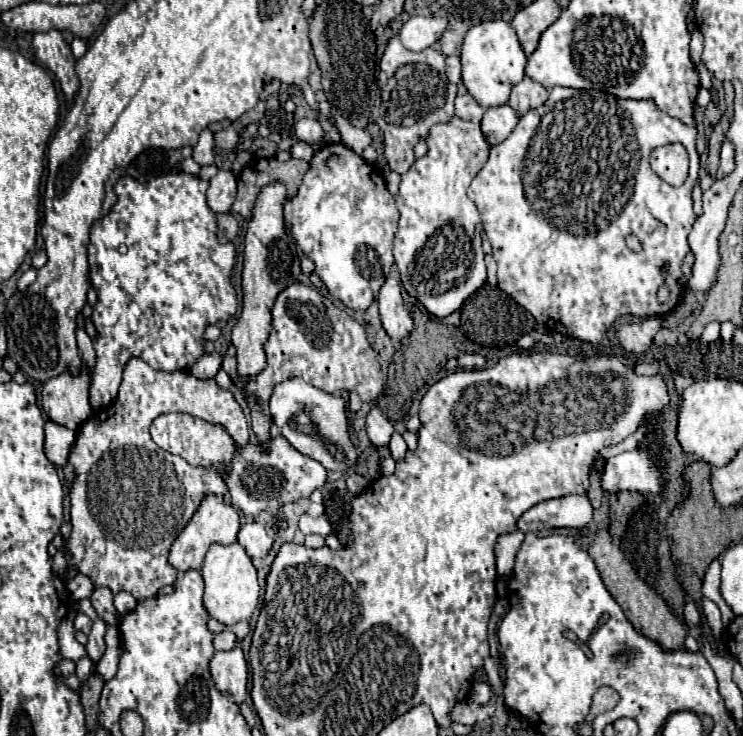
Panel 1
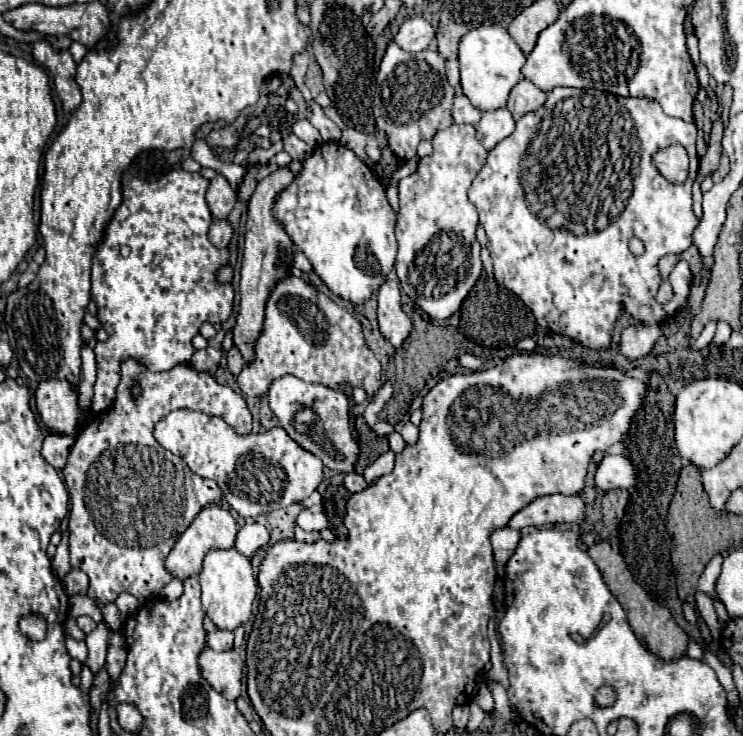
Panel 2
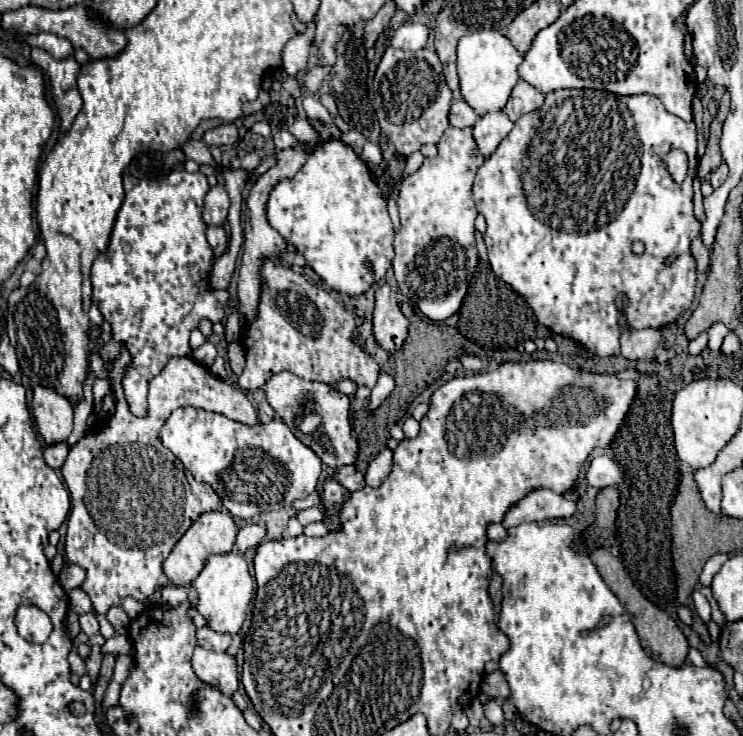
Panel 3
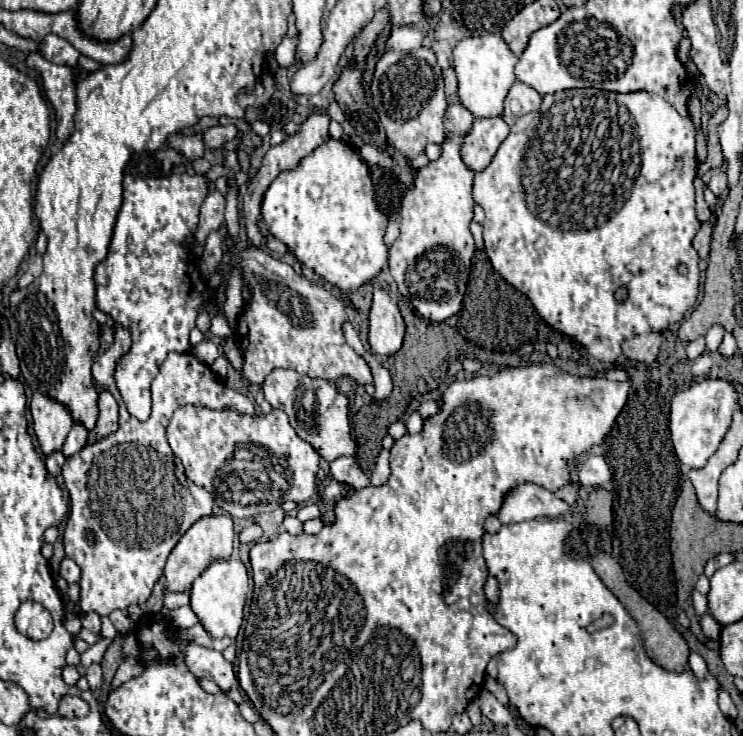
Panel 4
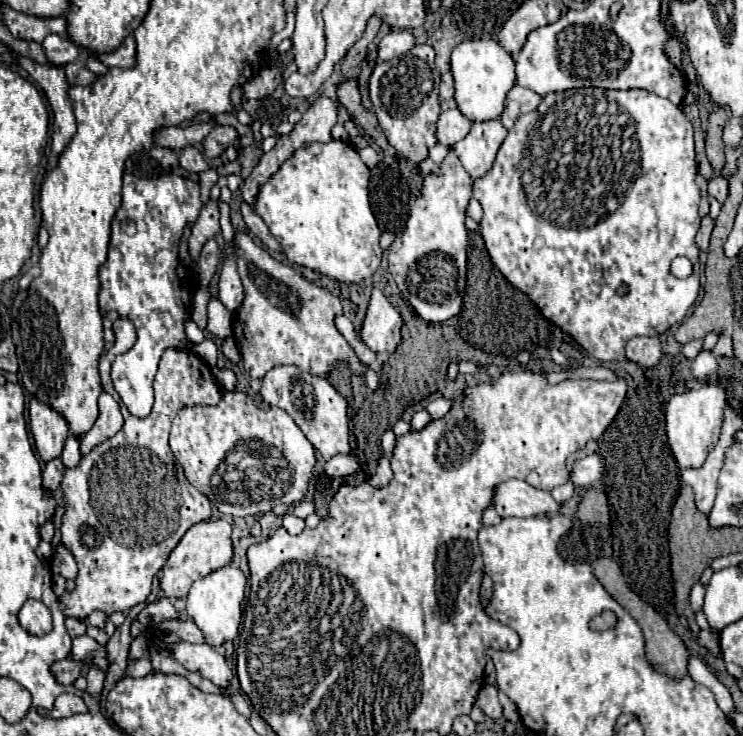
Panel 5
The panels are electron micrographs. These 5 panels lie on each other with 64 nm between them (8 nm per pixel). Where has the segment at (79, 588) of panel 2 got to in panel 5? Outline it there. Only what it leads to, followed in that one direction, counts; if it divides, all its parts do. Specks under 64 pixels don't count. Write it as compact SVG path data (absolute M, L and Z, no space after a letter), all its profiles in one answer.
M60 546L60 548L58 548L58 554L54 554L54 558L52 558L52 568L54 568L60 576L64 576L66 580L74 580L74 578L78 576L76 560L72 558L72 554L70 554L64 546Z

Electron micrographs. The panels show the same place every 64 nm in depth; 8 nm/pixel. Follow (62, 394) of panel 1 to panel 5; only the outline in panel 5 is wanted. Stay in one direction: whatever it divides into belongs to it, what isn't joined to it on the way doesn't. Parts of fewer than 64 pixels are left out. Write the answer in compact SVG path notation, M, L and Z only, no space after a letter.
M38 398L30 400L28 414L30 414L30 430L36 440L36 450L42 456L42 460L48 462L52 460L52 456L60 456L62 446L70 434L66 418L48 404L40 402Z

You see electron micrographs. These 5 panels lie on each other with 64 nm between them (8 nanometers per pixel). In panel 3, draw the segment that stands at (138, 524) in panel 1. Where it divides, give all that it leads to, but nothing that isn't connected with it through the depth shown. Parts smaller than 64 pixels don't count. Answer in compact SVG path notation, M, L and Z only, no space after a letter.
M126 348L114 360L114 370L105 368L97 352L89 356L94 377L108 376L112 380L116 410L104 424L92 426L86 436L70 448L60 468L70 490L66 554L70 564L86 570L82 590L98 614L106 614L110 606L120 606L120 600L126 596L146 602L156 588L166 586L170 580L162 572L162 562L174 544L200 514L222 506L214 488L196 482L178 458L160 444L158 432L170 412L180 406L192 406L222 414L246 426L258 422L256 410L244 392L216 378L206 366L200 366L192 358L172 358L166 368L150 380L148 414L136 416L130 412L122 390L122 378L130 364L132 356Z

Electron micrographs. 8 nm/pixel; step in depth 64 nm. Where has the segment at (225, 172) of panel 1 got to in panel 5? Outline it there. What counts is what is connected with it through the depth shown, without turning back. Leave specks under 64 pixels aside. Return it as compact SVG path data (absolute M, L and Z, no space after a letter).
M208 200L208 204L202 206L196 224L192 226L192 236L190 236L190 240L188 240L188 250L190 250L190 256L192 256L194 260L198 260L204 242L220 232L220 222L218 222L218 218L220 218L218 200Z

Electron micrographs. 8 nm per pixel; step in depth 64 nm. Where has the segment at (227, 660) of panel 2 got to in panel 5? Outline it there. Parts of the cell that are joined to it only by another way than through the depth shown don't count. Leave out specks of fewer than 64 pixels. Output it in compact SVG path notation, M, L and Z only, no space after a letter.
M178 642L168 648L168 652L190 672L196 672L208 680L212 680L220 688L228 688L234 672L226 658L212 648L210 644L190 644Z

